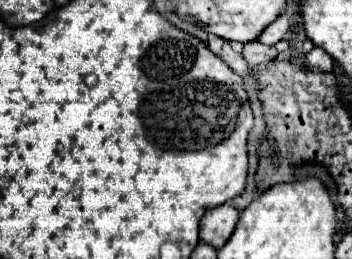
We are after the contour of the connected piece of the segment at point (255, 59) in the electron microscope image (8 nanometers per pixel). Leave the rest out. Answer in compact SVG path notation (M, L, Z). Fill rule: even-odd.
M252 41L252 43L244 45L242 55L250 63L250 67L256 67L256 65L264 65L264 63L274 61L278 57L278 51L276 51L276 47L268 47L260 41Z

